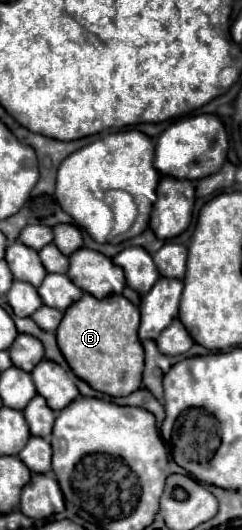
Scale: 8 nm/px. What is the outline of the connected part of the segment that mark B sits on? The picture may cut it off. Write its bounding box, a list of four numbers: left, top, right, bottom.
[57,293,143,397]

